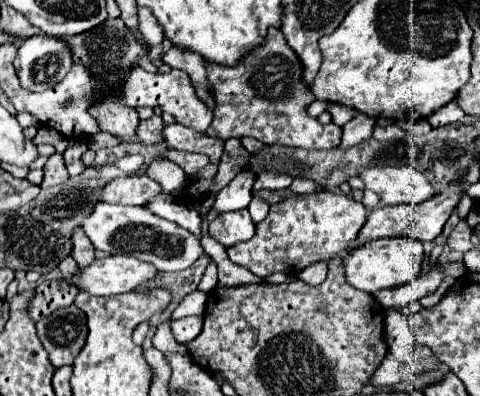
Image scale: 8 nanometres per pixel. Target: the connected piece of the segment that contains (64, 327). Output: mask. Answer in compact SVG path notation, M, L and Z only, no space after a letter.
M76 305L56 309L48 317L40 319L38 331L54 367L72 365L88 335L84 311L80 311Z

